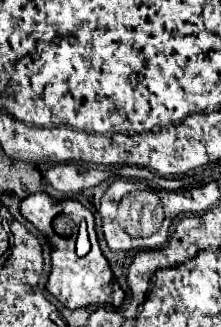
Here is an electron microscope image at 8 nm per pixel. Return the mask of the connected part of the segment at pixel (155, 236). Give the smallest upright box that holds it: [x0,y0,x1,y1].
[98,180,168,250]

